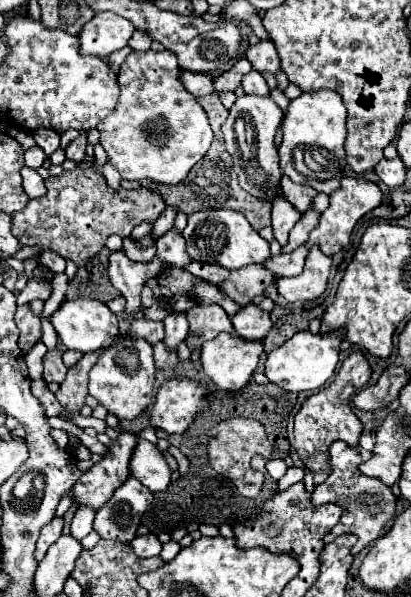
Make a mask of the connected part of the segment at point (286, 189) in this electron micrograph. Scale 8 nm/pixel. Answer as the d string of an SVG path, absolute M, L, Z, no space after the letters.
M282 176L282 194L284 194L284 198L288 202L294 204L296 210L306 212L312 206L312 198L316 196L316 190L312 190L312 188L308 188L304 184L296 184L296 182L288 180L286 176Z

